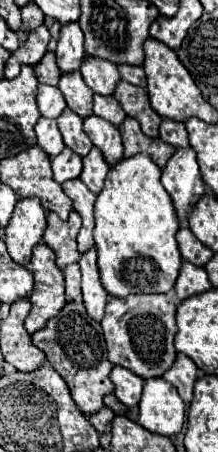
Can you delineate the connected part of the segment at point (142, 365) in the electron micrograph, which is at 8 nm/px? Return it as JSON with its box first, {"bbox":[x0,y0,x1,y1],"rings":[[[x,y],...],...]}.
{"bbox":[101,294,177,378],"rings":[[[129,294],[127,298],[111,298],[101,320],[109,362],[123,366],[137,374],[139,378],[161,378],[175,362],[177,350],[173,346],[177,324],[175,324],[177,304],[165,294]]]}

